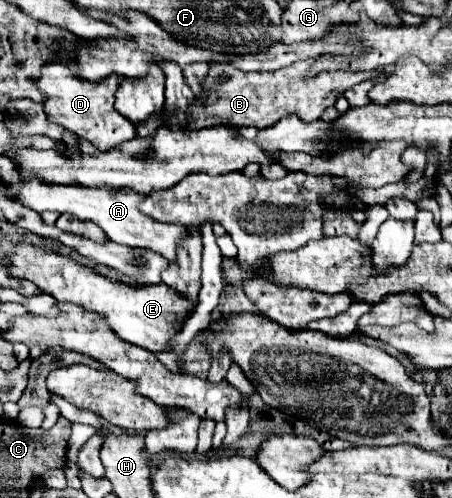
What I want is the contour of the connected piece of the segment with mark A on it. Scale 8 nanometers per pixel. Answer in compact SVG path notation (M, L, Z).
M33 177L27 179L27 189L17 191L19 203L33 211L57 211L57 213L73 213L81 221L93 221L97 223L105 235L115 241L129 247L143 247L149 251L155 251L163 255L167 261L175 261L175 241L185 235L183 225L169 225L159 223L153 217L147 217L139 211L139 201L145 197L131 191L131 189L97 189L97 187L83 187L83 185L43 185L43 181L35 181Z

